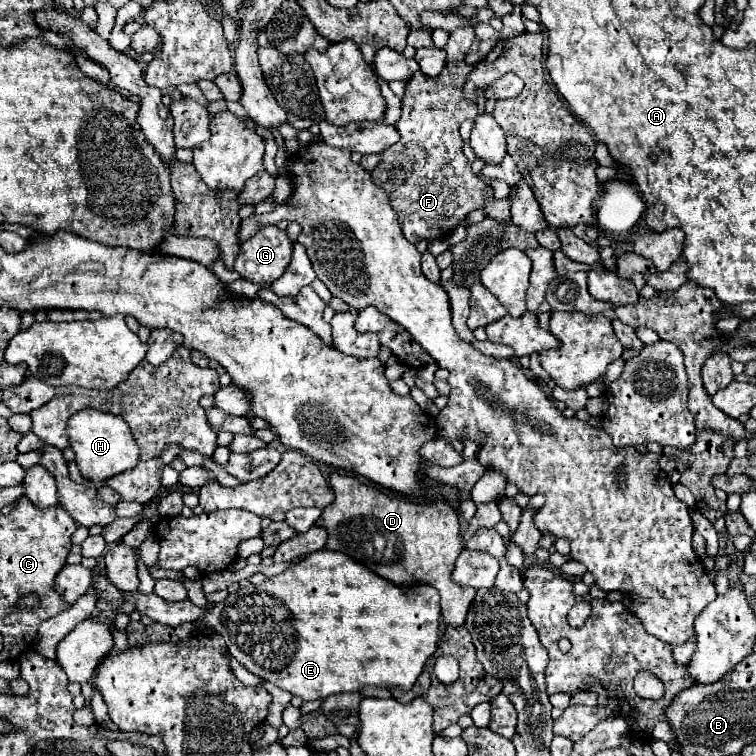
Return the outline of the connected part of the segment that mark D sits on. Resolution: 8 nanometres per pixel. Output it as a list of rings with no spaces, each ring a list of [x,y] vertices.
[[[332,473],[330,485],[336,499],[332,505],[324,507],[324,513],[316,523],[328,531],[326,547],[350,555],[358,563],[366,565],[372,573],[402,589],[416,583],[434,587],[440,595],[442,621],[452,627],[464,625],[476,589],[460,587],[450,579],[454,563],[464,549],[456,509],[442,499],[400,501],[396,495],[362,483],[354,475]]]

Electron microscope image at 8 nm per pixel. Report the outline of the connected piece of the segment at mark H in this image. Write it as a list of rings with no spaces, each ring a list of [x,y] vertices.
[[[96,409],[80,411],[70,419],[68,437],[70,437],[70,447],[76,453],[76,465],[80,467],[82,477],[92,481],[96,489],[106,487],[106,479],[132,469],[140,459],[140,449],[128,423],[112,413],[102,413]]]

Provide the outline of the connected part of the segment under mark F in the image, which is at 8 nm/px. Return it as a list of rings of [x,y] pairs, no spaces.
[[[454,63],[454,67],[446,65],[434,79],[422,75],[420,71],[408,79],[402,99],[402,117],[396,123],[400,141],[382,153],[382,161],[372,171],[372,181],[388,193],[390,203],[398,213],[404,237],[414,245],[422,239],[444,239],[458,225],[468,227],[466,217],[470,211],[484,209],[488,217],[498,219],[504,225],[500,251],[510,247],[522,251],[536,249],[538,241],[534,233],[514,227],[510,219],[510,201],[492,197],[492,189],[478,175],[474,175],[462,151],[458,127],[462,121],[478,115],[476,103],[470,103],[470,99],[462,95],[464,79],[470,75],[470,69],[472,67],[466,63]]]

